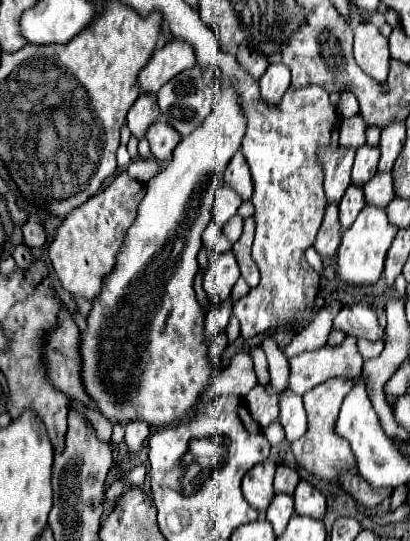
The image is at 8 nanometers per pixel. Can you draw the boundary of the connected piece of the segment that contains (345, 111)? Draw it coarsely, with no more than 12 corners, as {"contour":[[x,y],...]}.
{"contour":[[342,92],[336,110],[342,118],[358,114],[358,100],[352,92]]}

